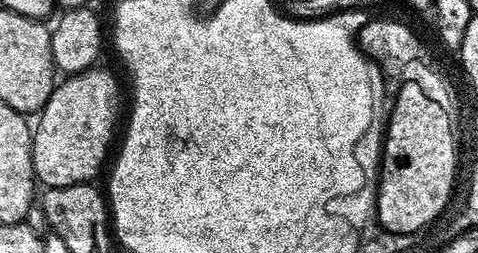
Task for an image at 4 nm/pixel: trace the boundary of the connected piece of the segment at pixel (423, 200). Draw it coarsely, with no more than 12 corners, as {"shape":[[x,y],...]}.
{"shape":[[416,86],[387,111],[375,217],[414,233],[457,185],[448,122]]}

